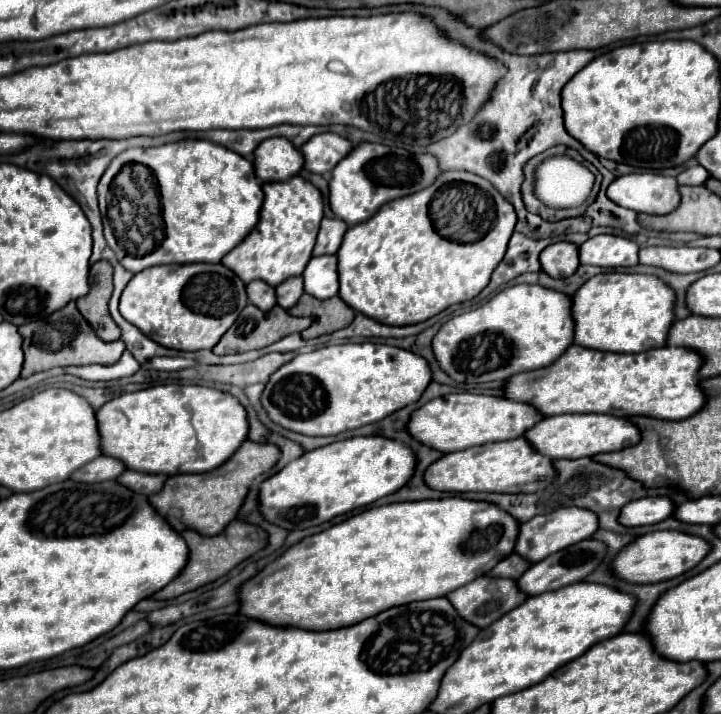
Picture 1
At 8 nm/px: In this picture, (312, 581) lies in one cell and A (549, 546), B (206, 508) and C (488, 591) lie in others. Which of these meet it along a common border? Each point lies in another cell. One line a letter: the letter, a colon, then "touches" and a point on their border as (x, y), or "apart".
A: touches (517, 537)
B: apart
C: touches (466, 584)

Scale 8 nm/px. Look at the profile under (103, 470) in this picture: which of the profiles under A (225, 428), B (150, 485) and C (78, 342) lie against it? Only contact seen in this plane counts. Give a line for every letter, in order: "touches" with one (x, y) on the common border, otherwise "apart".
A: touches (118, 459)
B: touches (121, 473)
C: apart

